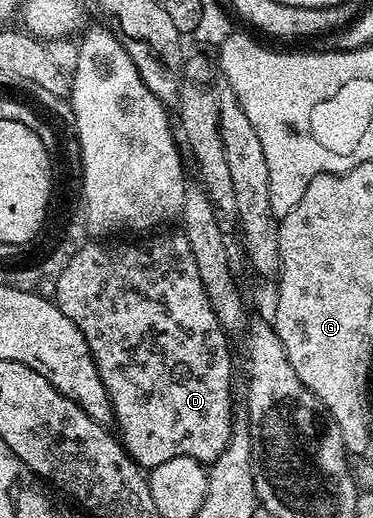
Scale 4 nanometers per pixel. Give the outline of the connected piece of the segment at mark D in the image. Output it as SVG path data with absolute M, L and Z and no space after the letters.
M181 233L175 235L159 235L152 243L111 243L115 241L84 242L77 253L65 265L61 277L55 286L54 303L81 329L85 341L89 345L89 353L93 353L93 361L97 365L97 373L101 373L111 402L111 413L114 426L119 426L117 438L131 456L134 463L144 469L161 465L161 461L173 461L173 457L193 457L198 463L210 465L217 457L221 457L221 449L229 445L231 436L231 347L227 344L228 332L224 331L215 310L211 308L209 297L201 285L201 273L197 273L197 261L193 257L193 249L189 241Z

